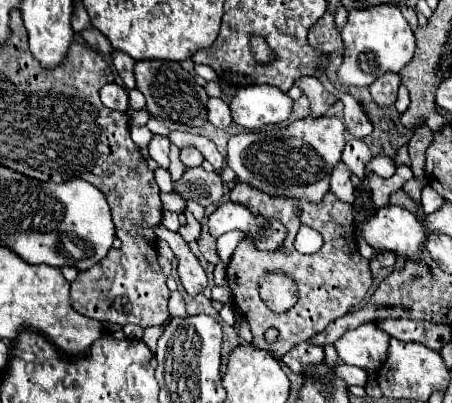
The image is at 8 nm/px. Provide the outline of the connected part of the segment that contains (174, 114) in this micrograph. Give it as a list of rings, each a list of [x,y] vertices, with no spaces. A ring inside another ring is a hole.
[[[139,60],[135,64],[135,80],[137,88],[147,98],[147,110],[151,116],[169,120],[175,124],[187,124],[187,126],[203,126],[207,124],[207,92],[205,86],[197,82],[195,72],[185,72],[179,62],[169,60]]]

